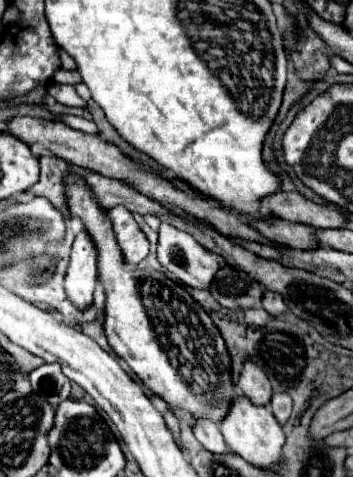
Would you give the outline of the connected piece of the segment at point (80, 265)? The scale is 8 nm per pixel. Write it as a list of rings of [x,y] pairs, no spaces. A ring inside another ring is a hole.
[[[81,231],[75,237],[71,249],[71,263],[65,275],[65,293],[79,311],[85,311],[93,305],[95,281],[97,281],[97,251],[87,233]]]

